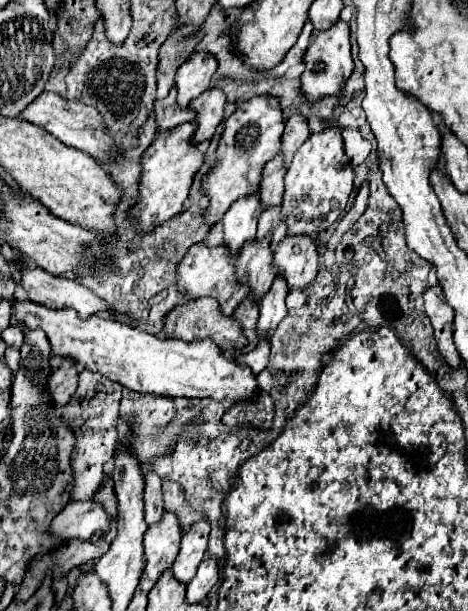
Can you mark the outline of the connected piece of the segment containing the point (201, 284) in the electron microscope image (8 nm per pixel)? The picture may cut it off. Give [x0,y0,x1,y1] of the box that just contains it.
[178,244,248,316]

